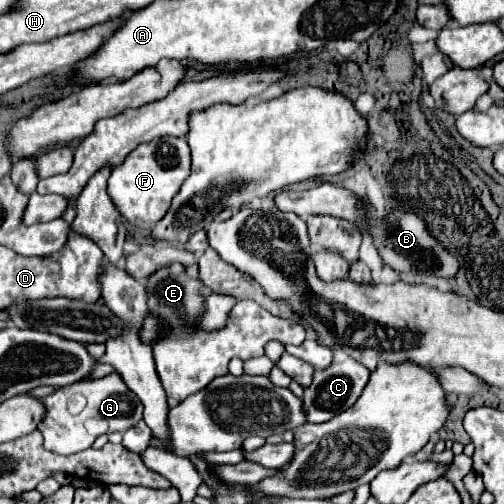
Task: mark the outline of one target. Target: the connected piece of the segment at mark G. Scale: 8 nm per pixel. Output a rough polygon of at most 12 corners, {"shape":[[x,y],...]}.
{"shape":[[121,375],[43,397],[45,449],[71,455],[143,419]]}

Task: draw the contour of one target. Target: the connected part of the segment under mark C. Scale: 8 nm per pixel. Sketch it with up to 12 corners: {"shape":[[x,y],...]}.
{"shape":[[355,359],[317,369],[303,395],[307,423],[359,399],[371,371]]}

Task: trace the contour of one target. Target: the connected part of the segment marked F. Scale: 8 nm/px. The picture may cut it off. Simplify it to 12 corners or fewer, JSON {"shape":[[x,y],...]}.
{"shape":[[183,137],[141,143],[107,193],[133,225],[157,223],[189,177]]}

